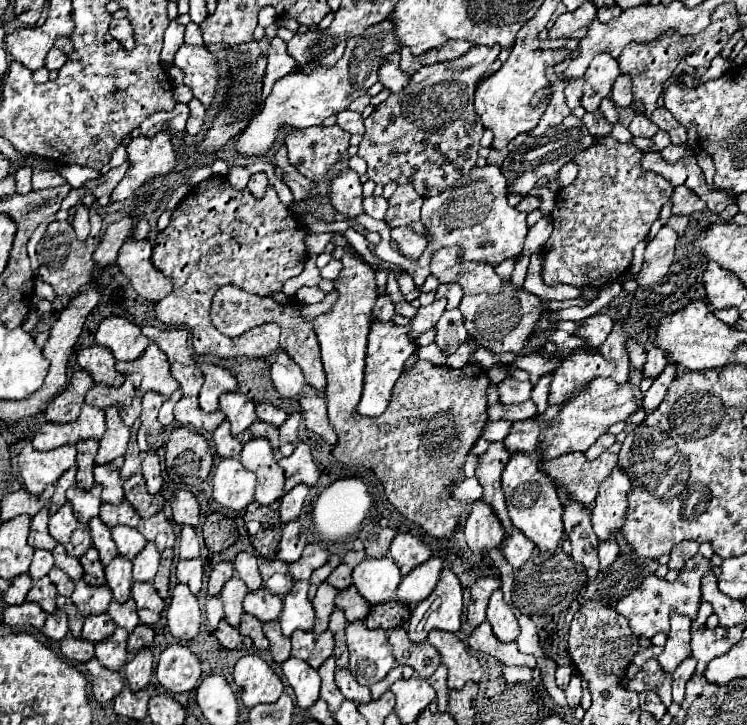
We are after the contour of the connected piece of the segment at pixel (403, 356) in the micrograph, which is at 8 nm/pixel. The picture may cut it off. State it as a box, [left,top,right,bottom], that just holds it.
[357,321,415,417]

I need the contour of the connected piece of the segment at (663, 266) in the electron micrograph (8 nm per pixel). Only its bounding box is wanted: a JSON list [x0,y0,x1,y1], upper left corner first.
[635,225,677,285]

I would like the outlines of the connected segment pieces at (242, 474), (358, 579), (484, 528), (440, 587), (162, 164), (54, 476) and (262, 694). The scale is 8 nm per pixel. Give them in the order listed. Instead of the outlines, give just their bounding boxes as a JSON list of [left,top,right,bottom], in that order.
[[213,459,255,513],[353,557,401,605],[463,499,505,553],[409,569,463,643],[111,131,175,201],[19,443,75,495],[235,655,283,707]]

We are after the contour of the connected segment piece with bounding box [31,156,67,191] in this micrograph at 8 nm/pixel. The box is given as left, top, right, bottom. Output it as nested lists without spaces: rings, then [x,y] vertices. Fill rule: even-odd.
[[[31,156],[31,159],[35,159],[35,169],[33,169],[32,177],[32,186],[34,191],[67,185],[67,181],[56,171],[43,169],[43,167],[49,163],[48,160],[37,156]]]

